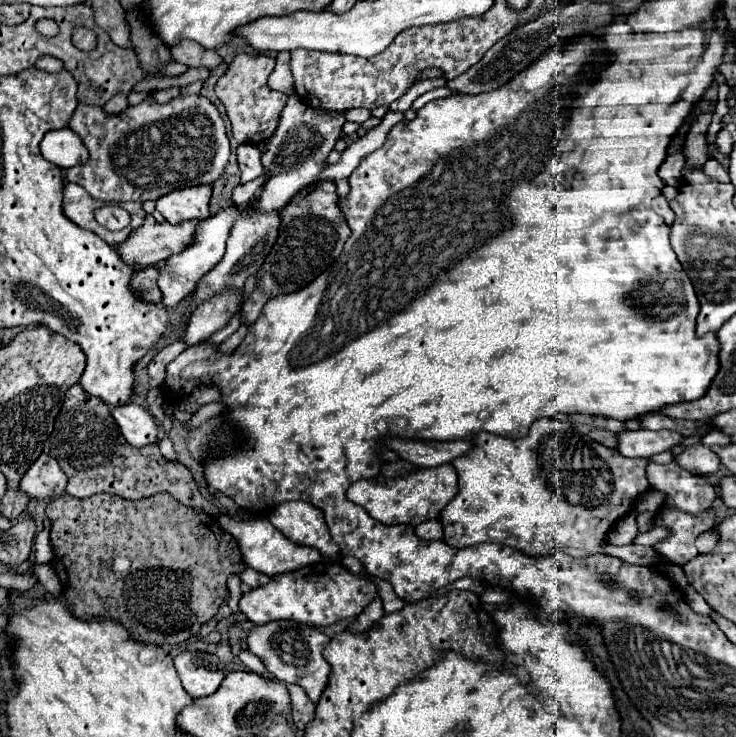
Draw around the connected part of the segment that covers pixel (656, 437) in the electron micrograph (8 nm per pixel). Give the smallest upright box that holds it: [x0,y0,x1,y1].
[617,430,683,460]

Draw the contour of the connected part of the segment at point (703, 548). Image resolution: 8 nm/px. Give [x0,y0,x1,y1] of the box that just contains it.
[695,534,717,554]

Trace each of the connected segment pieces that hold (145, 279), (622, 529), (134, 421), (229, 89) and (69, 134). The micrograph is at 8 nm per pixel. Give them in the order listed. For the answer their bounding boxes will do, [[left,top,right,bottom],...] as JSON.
[[131,266,161,304],[611,512,639,546],[111,402,157,448],[215,54,287,144],[41,128,89,170]]

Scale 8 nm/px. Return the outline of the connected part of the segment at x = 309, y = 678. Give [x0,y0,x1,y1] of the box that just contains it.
[247,620,331,704]

